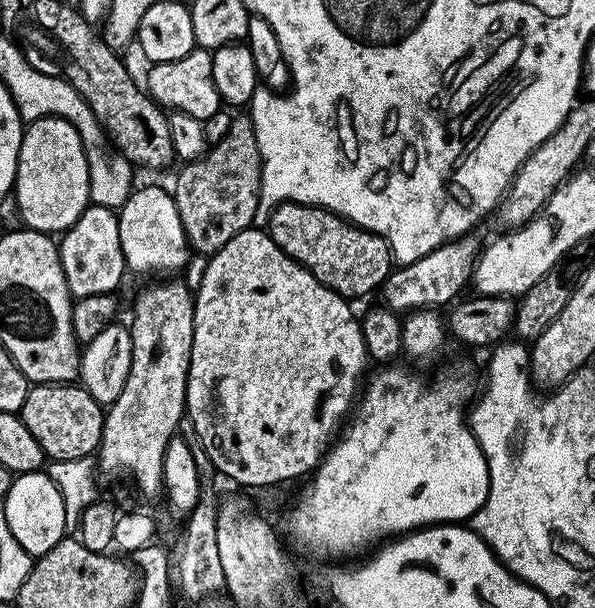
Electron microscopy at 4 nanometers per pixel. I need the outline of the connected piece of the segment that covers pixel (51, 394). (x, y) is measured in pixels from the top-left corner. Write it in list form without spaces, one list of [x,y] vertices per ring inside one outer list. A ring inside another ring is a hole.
[[[78,383],[31,384],[26,390],[20,416],[50,461],[90,457],[97,454],[98,445],[102,442],[103,406],[96,399],[92,399],[90,392]]]

